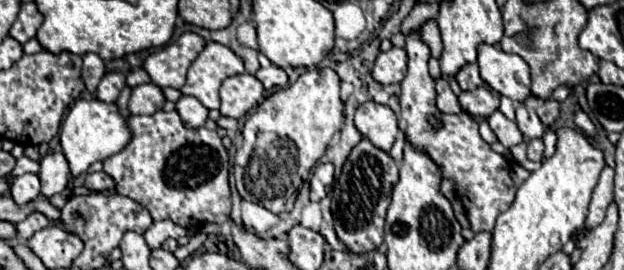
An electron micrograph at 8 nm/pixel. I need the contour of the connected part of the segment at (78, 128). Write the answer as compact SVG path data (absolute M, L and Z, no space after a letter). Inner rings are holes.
M78 99L62 127L60 127L60 145L62 145L62 153L70 165L70 183L68 189L74 189L74 179L80 177L82 173L86 173L86 169L94 163L94 161L104 161L106 157L122 151L130 141L130 131L126 127L126 117L122 113L118 113L114 103L102 103L98 99Z

